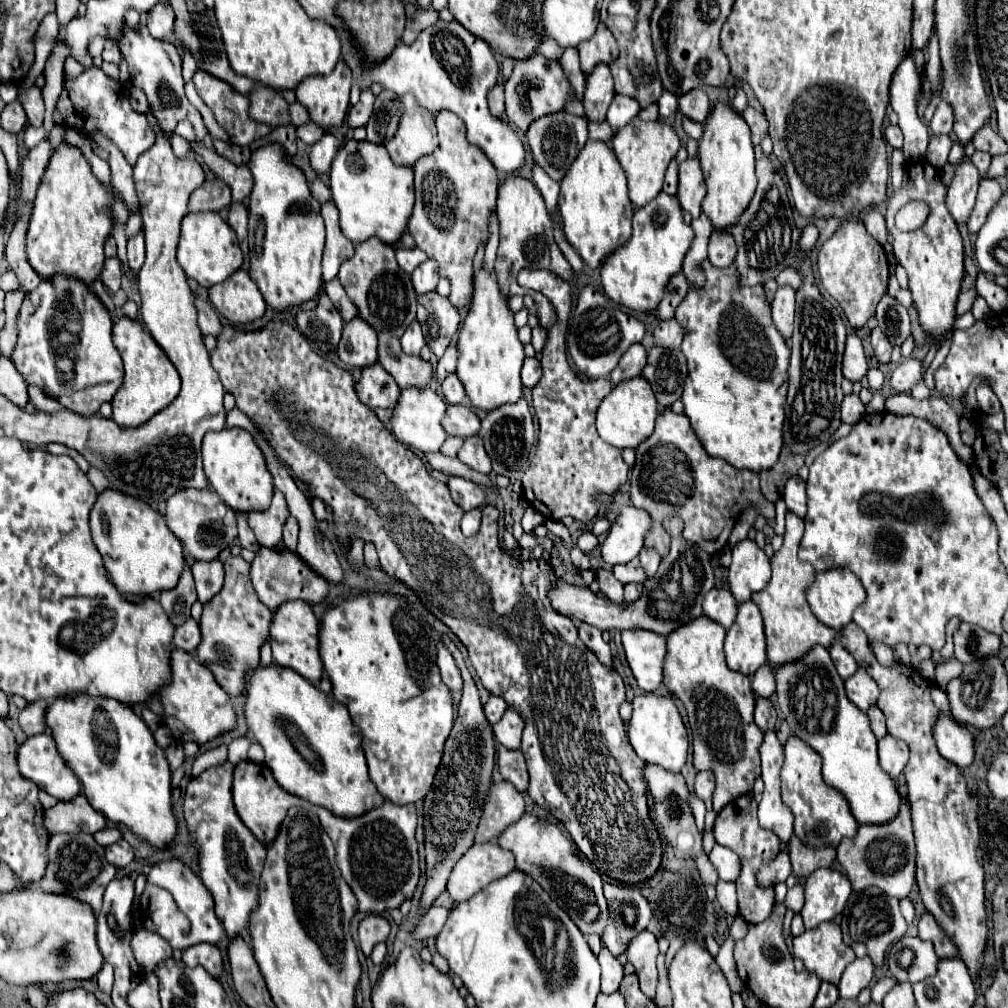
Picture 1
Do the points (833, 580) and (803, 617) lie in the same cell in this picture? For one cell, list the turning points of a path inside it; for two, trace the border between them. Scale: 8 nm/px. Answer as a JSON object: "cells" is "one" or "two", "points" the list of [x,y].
{"cells":"two","points":[[816,573],[814,582],[810,585],[809,590],[806,591],[806,601],[809,603],[814,617],[817,617],[818,621],[821,621],[830,629]]}

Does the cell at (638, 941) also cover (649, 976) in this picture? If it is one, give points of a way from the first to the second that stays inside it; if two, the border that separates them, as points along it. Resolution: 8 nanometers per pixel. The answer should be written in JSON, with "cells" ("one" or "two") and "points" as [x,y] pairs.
{"cells":"one","points":[[648,971]]}

